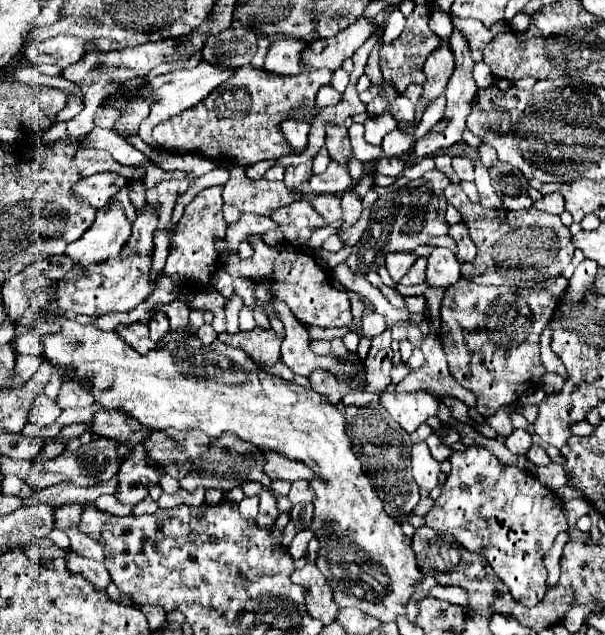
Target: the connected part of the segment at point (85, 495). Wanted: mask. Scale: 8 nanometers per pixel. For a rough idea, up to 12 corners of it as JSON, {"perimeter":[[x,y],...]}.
{"perimeter":[[117,477],[97,487],[61,483],[39,491],[51,507],[65,503],[95,501],[99,495],[115,493]]}

